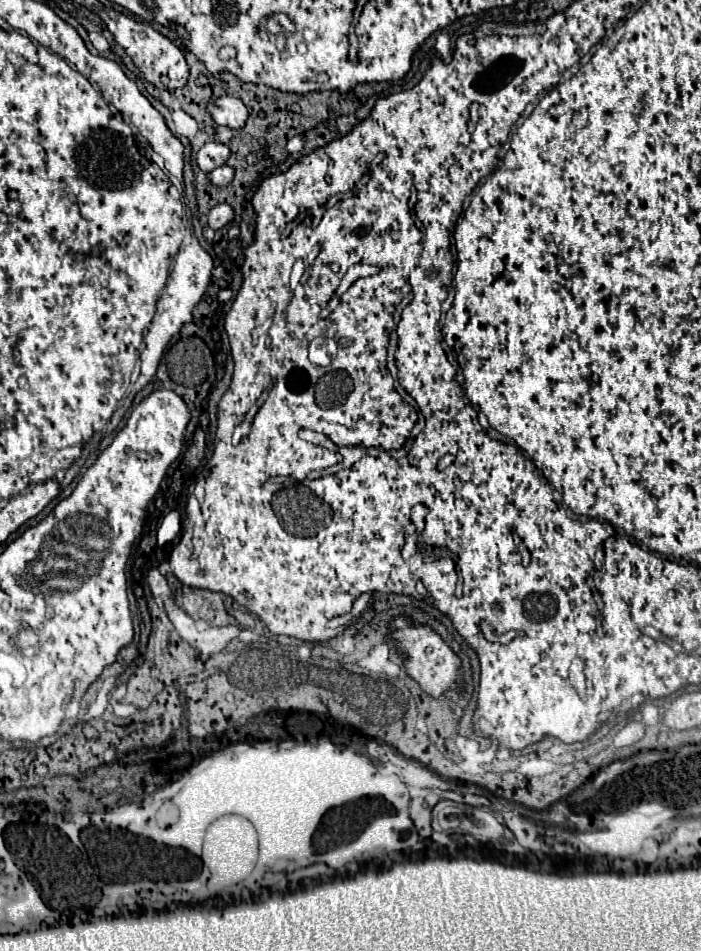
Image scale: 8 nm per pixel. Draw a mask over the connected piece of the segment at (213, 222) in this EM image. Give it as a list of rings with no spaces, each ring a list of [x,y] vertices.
[[[218,204],[208,212],[208,226],[214,230],[224,228],[234,220],[234,210],[228,204]]]

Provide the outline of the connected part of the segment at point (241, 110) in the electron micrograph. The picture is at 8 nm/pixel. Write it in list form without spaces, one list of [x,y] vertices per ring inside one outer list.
[[[230,95],[211,100],[207,111],[217,126],[228,126],[232,130],[243,128],[249,116],[245,104]]]

